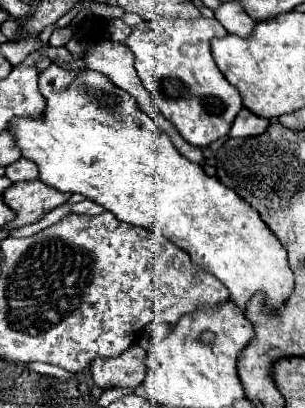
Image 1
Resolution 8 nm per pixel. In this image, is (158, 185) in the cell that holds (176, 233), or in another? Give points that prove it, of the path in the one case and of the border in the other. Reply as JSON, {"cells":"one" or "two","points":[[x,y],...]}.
{"cells":"one","points":[[167,191]]}

